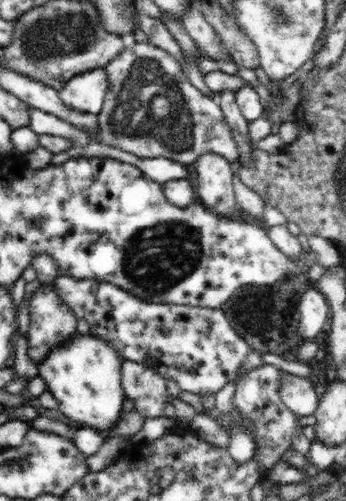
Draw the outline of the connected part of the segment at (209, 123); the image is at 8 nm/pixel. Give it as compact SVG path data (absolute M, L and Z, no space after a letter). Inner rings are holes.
M149 42L125 47L104 66L109 89L97 114L101 131L88 135L55 115L30 108L29 127L38 134L56 135L86 146L95 139L137 157L166 157L188 166L207 152L215 152L230 163L238 161L239 148L215 98L205 96L191 84L186 69L169 54ZM211 131L211 133L209 133Z

